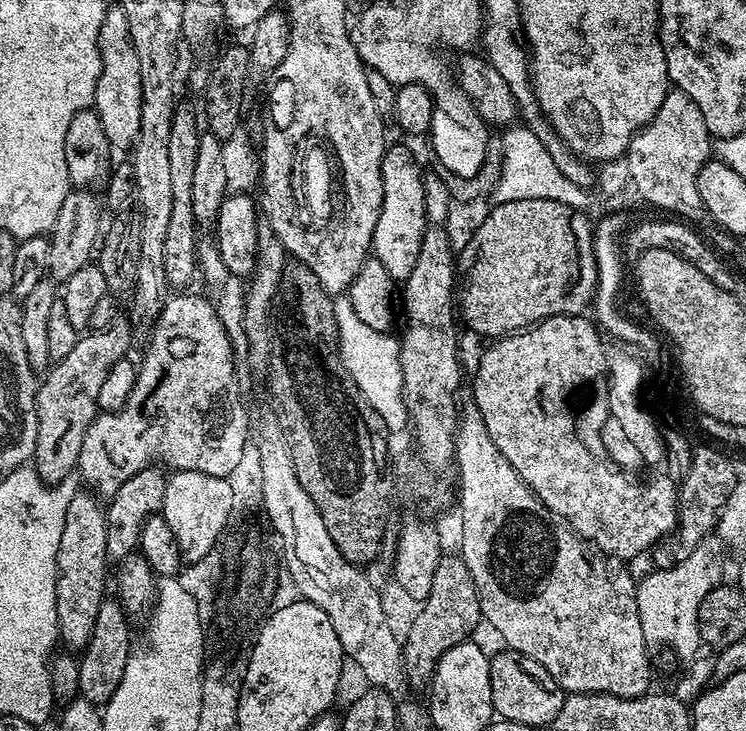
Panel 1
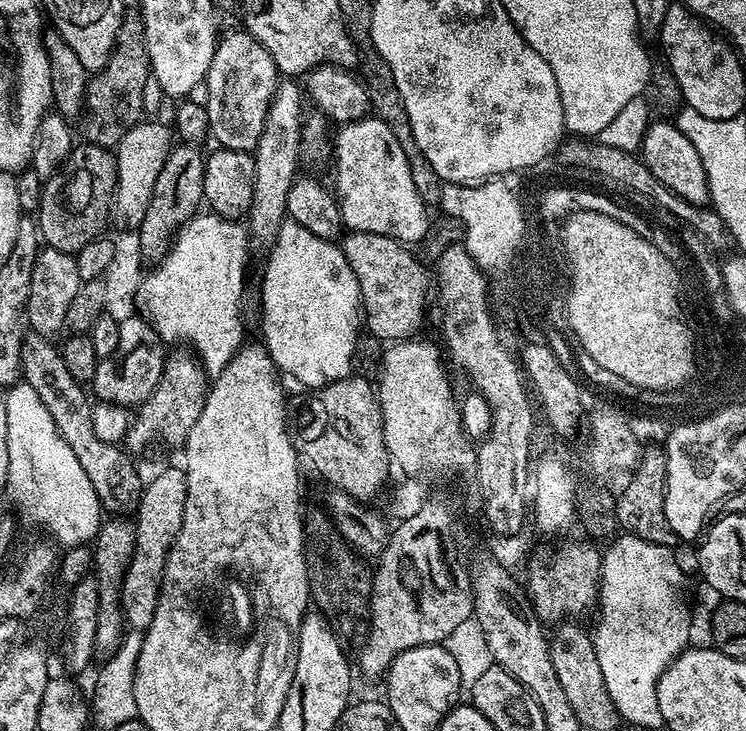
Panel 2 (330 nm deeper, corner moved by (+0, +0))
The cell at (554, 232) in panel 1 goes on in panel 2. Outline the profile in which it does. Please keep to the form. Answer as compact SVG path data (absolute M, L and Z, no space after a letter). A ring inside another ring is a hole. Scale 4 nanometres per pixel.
M349 231L347 235L343 237L342 247L350 270L354 270L354 278L358 278L363 327L368 327L383 342L413 339L419 333L416 331L424 312L428 280L430 284L429 269L427 272L399 240L369 232Z

